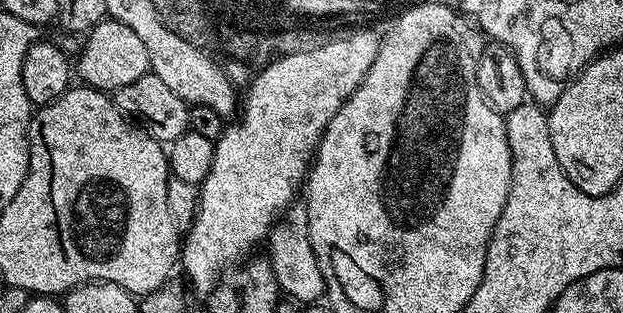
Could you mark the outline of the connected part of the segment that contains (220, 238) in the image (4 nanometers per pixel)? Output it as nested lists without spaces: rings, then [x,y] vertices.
[[[360,34],[358,38],[335,43],[315,53],[301,54],[286,61],[276,58],[254,75],[245,90],[241,113],[215,142],[213,164],[199,186],[199,207],[195,220],[181,242],[181,270],[187,273],[192,291],[195,289],[203,296],[210,296],[224,274],[252,257],[258,251],[255,249],[270,239],[276,222],[287,213],[288,206],[296,201],[295,193],[298,190],[300,193],[301,183],[313,165],[315,152],[319,149],[319,141],[323,138],[329,120],[337,116],[340,108],[351,99],[351,93],[363,83],[363,77],[373,64],[371,57],[374,56],[374,50],[372,37]]]

